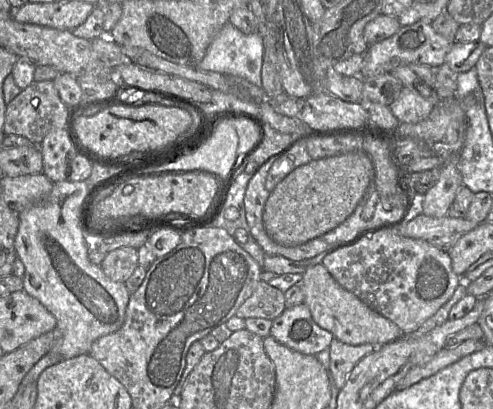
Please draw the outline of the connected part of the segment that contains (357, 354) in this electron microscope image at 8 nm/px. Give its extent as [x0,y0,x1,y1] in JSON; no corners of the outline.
[330,338,376,390]

